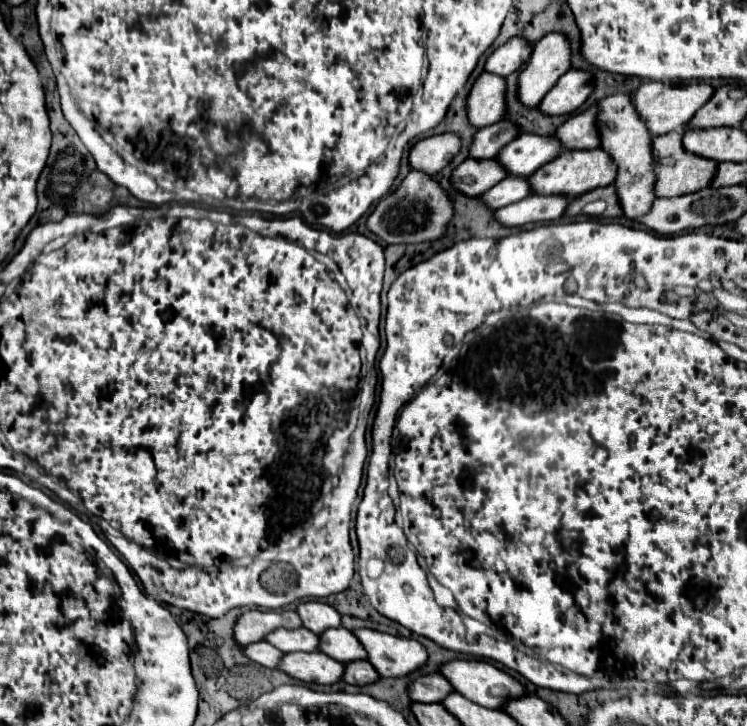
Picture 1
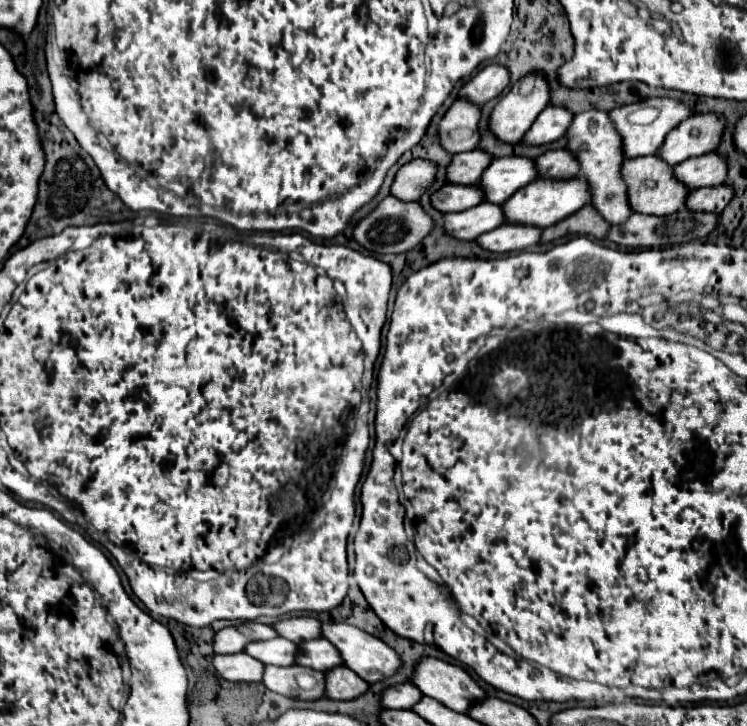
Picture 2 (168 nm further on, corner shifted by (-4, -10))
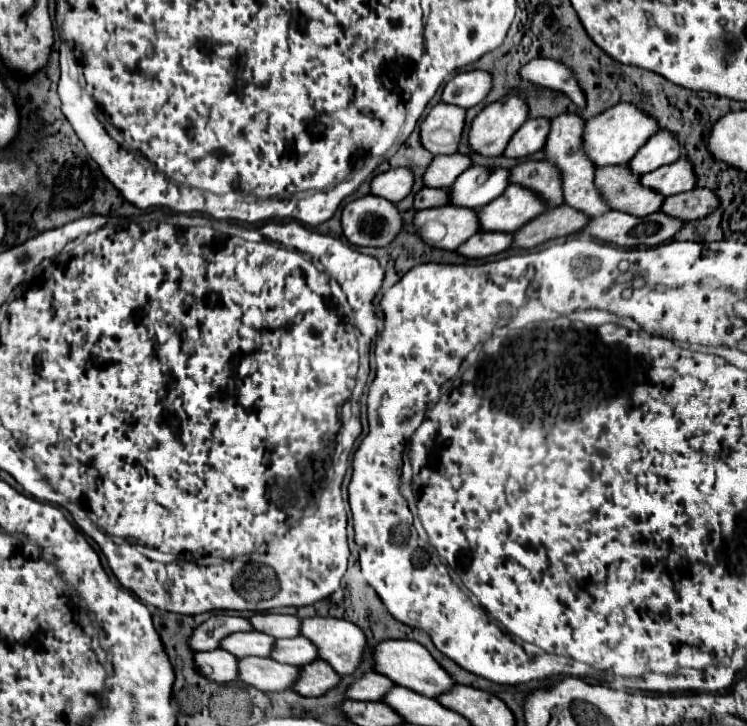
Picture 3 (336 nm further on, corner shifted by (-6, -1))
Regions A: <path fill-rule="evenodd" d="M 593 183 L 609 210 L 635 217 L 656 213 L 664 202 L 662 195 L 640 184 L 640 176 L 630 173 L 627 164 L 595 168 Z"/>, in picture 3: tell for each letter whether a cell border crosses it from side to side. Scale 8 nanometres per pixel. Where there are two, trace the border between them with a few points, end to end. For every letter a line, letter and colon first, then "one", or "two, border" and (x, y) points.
A: one

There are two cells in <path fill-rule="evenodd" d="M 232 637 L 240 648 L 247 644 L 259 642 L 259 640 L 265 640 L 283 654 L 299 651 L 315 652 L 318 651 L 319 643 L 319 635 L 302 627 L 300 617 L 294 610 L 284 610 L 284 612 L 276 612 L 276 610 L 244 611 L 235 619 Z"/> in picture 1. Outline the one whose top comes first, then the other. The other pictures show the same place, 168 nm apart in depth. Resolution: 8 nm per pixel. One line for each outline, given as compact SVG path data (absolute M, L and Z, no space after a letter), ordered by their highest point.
M248 610L235 619L232 637L239 647L263 640L264 636L278 628L302 627L300 617L294 610Z
M304 627L278 628L268 632L263 640L278 648L283 654L299 651L315 652L318 651L319 635Z

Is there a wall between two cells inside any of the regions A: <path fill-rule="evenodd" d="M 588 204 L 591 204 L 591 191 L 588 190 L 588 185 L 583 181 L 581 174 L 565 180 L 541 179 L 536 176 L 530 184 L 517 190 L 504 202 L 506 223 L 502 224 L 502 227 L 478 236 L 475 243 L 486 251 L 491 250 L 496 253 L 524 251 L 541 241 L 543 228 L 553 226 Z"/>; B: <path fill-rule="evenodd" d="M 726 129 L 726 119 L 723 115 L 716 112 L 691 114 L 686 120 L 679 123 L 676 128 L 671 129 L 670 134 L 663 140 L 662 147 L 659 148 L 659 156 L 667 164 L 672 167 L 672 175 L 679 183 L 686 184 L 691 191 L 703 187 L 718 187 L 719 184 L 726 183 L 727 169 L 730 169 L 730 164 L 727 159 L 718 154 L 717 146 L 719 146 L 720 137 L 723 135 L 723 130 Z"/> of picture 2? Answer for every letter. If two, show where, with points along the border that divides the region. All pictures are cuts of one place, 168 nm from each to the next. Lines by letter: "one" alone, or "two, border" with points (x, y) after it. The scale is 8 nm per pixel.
A: two, border (506, 223), (527, 223), (542, 228)
B: two, border (715, 150), (687, 157), (672, 167)

